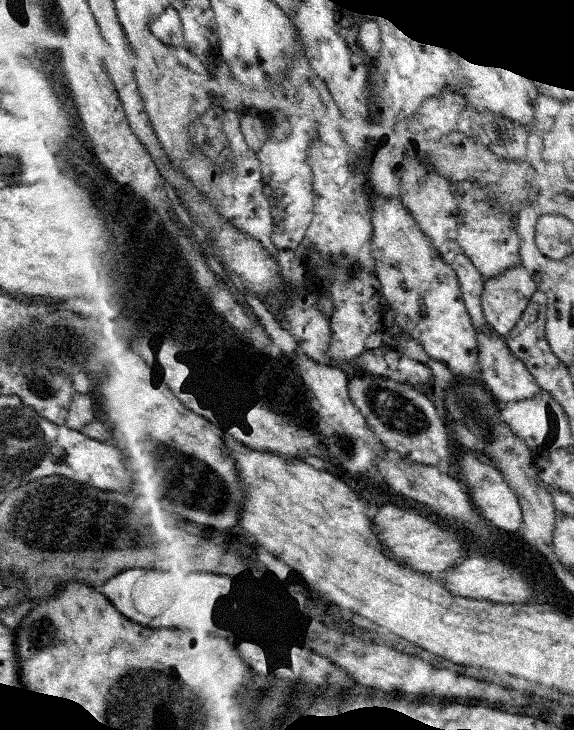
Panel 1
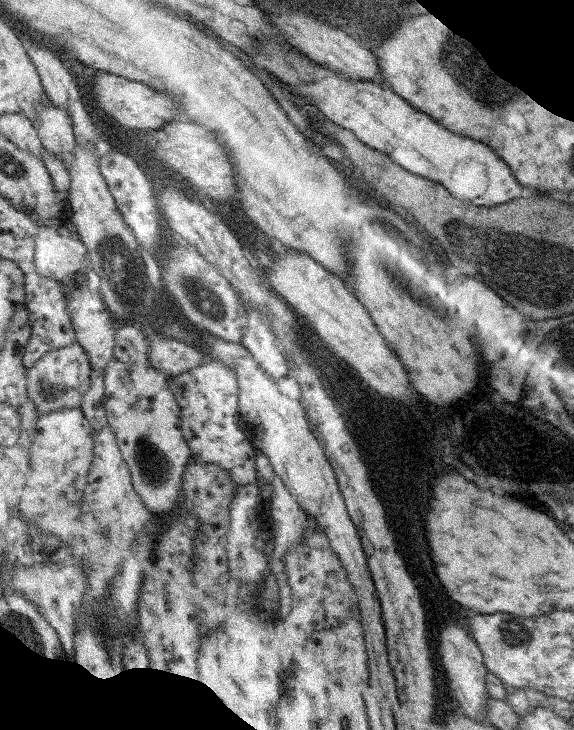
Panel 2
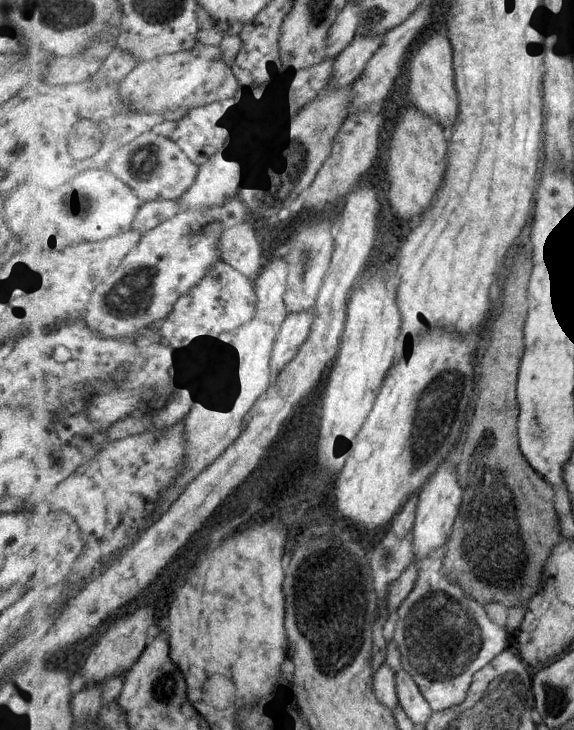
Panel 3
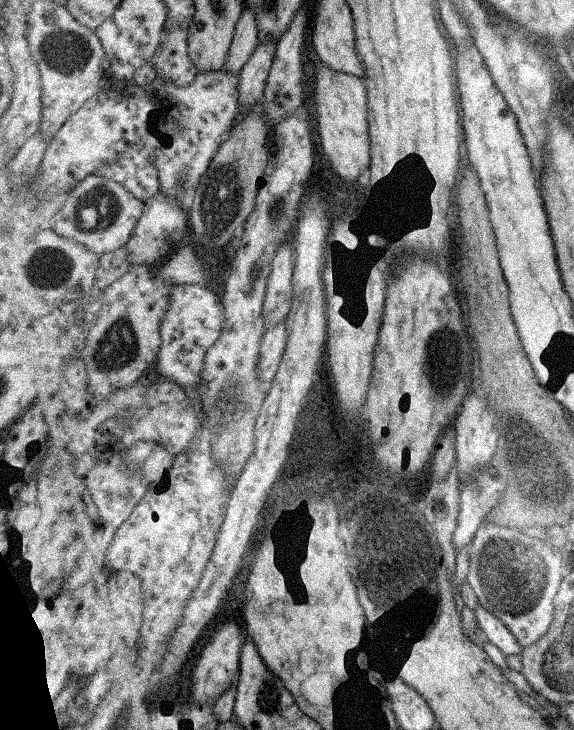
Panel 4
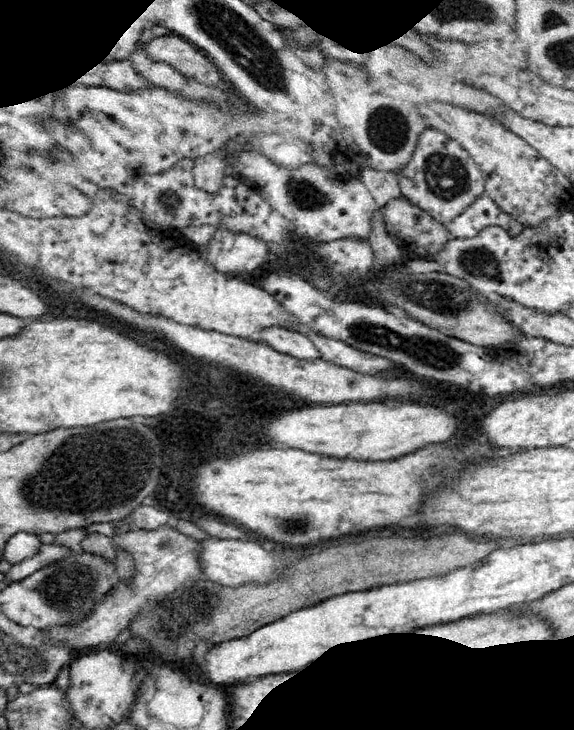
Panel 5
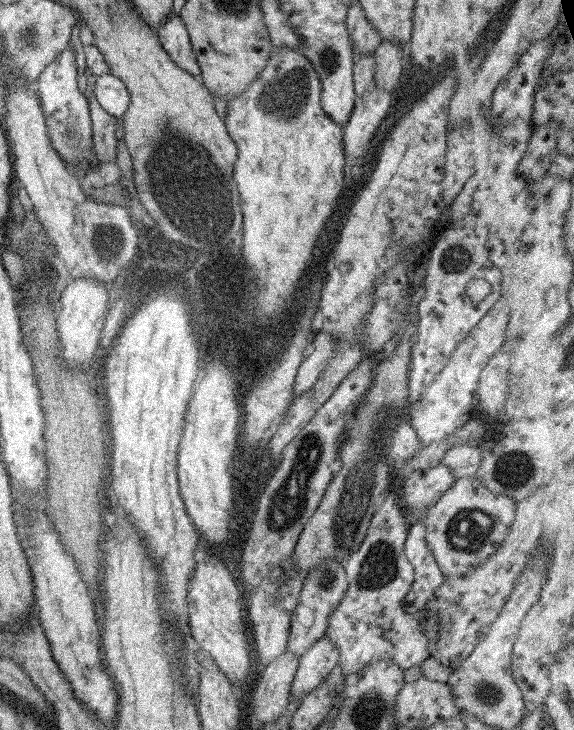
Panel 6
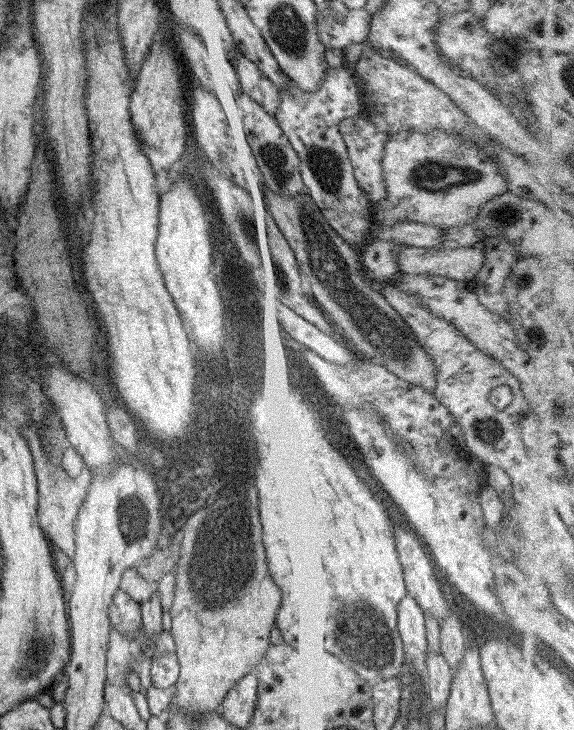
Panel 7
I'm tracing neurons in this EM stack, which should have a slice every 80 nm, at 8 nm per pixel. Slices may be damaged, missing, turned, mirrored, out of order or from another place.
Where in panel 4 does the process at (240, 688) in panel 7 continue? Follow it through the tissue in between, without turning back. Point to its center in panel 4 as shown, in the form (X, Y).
(412, 710)

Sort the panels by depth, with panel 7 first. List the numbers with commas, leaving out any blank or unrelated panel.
7, 6, 5, 4, 3, 2, 1

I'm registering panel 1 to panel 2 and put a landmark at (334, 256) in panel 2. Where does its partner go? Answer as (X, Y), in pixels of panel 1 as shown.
(272, 478)

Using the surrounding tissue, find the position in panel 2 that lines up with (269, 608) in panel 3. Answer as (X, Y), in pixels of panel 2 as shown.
(491, 501)

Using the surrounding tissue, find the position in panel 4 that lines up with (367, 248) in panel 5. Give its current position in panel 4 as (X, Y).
(169, 287)

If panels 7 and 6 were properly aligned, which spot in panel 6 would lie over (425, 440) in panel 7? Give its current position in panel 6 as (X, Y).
(393, 265)

